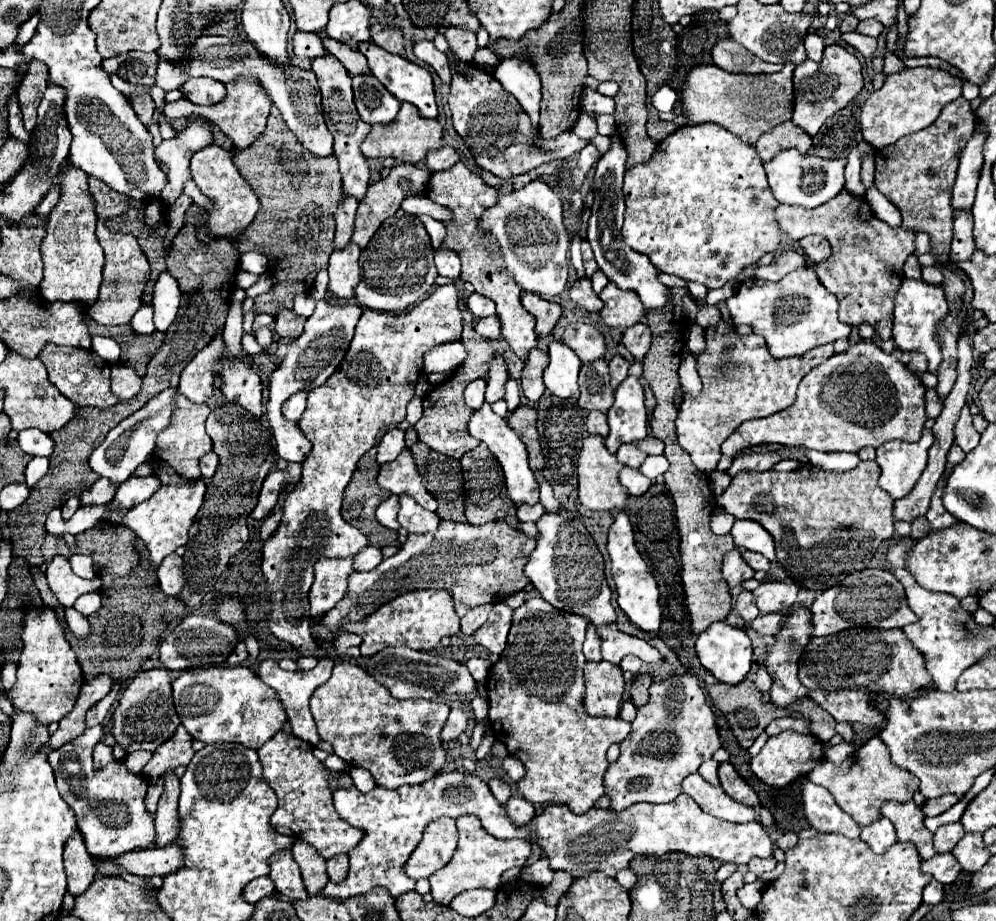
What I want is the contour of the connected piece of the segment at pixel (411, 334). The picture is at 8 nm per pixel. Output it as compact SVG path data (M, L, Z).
M444 285L438 287L432 295L418 301L412 311L402 315L388 315L388 313L376 313L372 309L364 309L358 325L356 335L352 339L352 345L336 373L322 385L308 393L308 405L302 413L298 425L304 431L304 435L312 441L312 453L302 463L302 479L296 485L292 493L286 495L284 503L284 515L276 529L276 533L264 543L262 553L262 573L268 583L270 593L270 613L266 615L266 623L270 633L294 645L302 655L314 655L318 659L324 657L324 649L314 641L310 635L310 605L308 605L308 589L312 585L312 567L316 559L320 557L348 557L356 555L360 549L368 545L368 537L360 533L356 527L346 523L342 519L342 493L346 485L352 479L352 473L356 469L358 459L376 445L378 431L386 427L388 423L402 423L406 419L406 407L410 399L414 397L416 381L422 373L422 357L426 351L434 349L436 345L442 345L444 341L454 341L462 335L462 315L458 309L458 297L456 297L456 285Z

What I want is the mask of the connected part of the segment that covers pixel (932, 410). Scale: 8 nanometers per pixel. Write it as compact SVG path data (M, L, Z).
M926 389L926 415L932 417L932 419L936 419L940 415L942 407L944 405L942 405L940 397L936 395L936 391L934 389Z

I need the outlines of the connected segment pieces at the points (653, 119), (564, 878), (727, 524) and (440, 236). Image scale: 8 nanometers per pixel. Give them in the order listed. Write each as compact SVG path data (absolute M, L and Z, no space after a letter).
M648 99L648 109L650 109L650 121L648 121L648 135L658 143L658 141L664 141L664 137L668 137L672 131L670 131L670 123L668 121L662 121L658 111L650 105L650 99Z
M562 871L560 873L554 873L554 881L548 887L542 889L546 903L548 905L558 905L560 897L568 891L568 887L572 885L572 881L574 881L574 877L568 875L568 873L562 873Z
M714 513L712 515L712 531L716 533L716 535L728 535L730 533L730 529L732 529L732 523L734 523L734 517L732 515L728 515L728 513Z
M420 215L418 219L424 223L430 239L432 239L432 247L438 249L438 247L442 245L444 237L446 237L446 227L444 227L444 223L442 223L442 221L436 221L436 219L428 217L428 215Z

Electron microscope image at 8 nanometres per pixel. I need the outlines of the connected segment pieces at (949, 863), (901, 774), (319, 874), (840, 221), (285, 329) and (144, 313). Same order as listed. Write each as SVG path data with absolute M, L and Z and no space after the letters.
M942 853L942 855L934 855L928 861L922 861L922 871L932 875L936 881L944 885L950 885L956 881L960 873L960 865L956 857L952 857L952 853Z
M880 737L870 739L864 747L860 747L852 757L848 757L840 767L836 767L830 761L820 761L814 771L808 775L808 779L812 779L814 783L826 787L836 803L860 825L868 825L876 819L882 817L880 813L880 805L884 801L896 801L896 803L906 803L912 801L914 793L918 791L920 781L916 781L916 777L904 769L900 769L898 765L894 765L890 761L890 751L888 747L880 741Z
M302 839L294 843L292 855L294 855L294 861L300 865L308 895L318 895L330 881L326 875L326 859L320 857L320 853L316 853L316 849Z
M846 191L816 209L800 207L800 215L796 213L796 207L780 205L776 209L776 219L780 229L795 241L812 233L824 235L830 241L830 257L810 266L820 283L838 297L840 321L848 325L870 323L880 339L888 341L892 337L892 309L896 289L900 289L900 281L904 279L904 261L916 249L916 231L890 227L888 223L876 219L864 199L848 195Z
M280 309L278 315L276 315L276 321L274 321L274 329L280 337L286 337L286 339L294 339L294 337L300 337L302 333L302 327L304 327L304 317L298 317L294 311L288 311L288 309Z
M142 305L134 317L132 317L132 327L136 333L140 335L150 335L154 331L154 323L152 323L152 305Z

